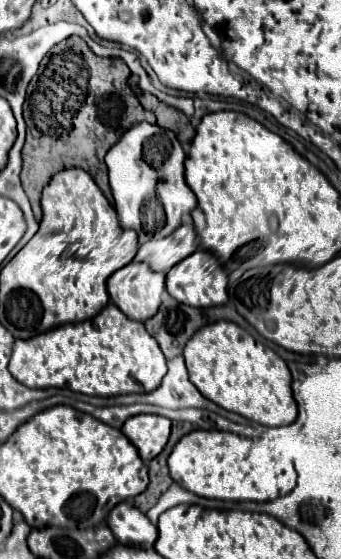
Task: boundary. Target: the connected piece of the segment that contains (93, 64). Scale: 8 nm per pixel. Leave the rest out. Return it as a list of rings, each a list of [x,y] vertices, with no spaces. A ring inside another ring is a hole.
[[[71,37],[55,45],[47,57],[41,61],[39,73],[31,79],[27,87],[27,101],[23,117],[27,121],[27,141],[23,147],[23,171],[21,181],[23,189],[31,201],[35,219],[41,221],[41,191],[49,179],[67,169],[81,167],[85,169],[109,201],[111,189],[107,183],[105,153],[123,137],[133,125],[147,121],[155,123],[155,117],[145,111],[139,99],[127,85],[129,69],[121,59],[103,59],[97,57],[83,39]],[[67,53],[69,53],[69,71],[67,75]],[[87,71],[91,75],[79,75]]]

